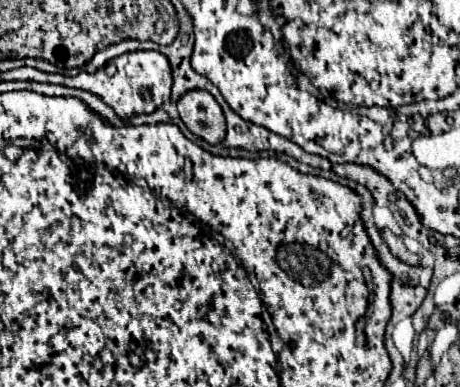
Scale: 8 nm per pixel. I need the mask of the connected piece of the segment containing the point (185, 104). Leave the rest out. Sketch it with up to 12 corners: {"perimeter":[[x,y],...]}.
{"perimeter":[[208,91],[178,101],[186,127],[206,143],[222,143],[226,119]]}

